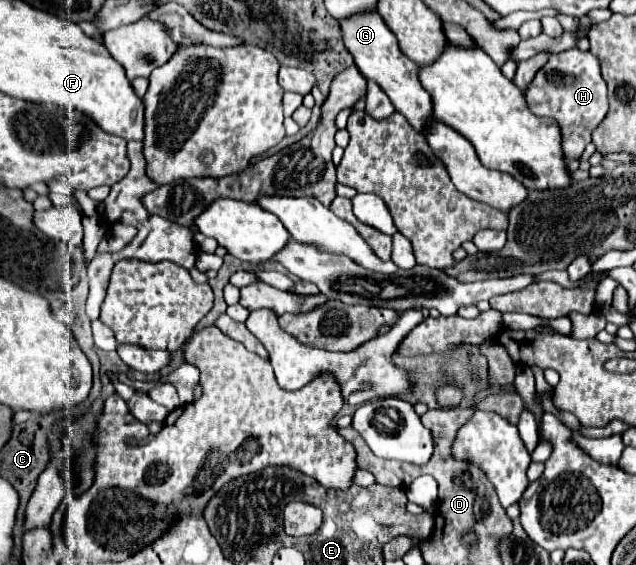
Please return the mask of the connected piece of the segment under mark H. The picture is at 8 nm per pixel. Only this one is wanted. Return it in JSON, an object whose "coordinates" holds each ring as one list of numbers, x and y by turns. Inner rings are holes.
{"coordinates":[[577,47,551,55,547,65,531,81,525,101,533,115,551,117,557,121,561,129,563,153,569,159,581,157,581,153,585,151,585,145,591,143,593,129,605,119,609,111,607,85,601,77,599,59,591,51,583,53]]}

